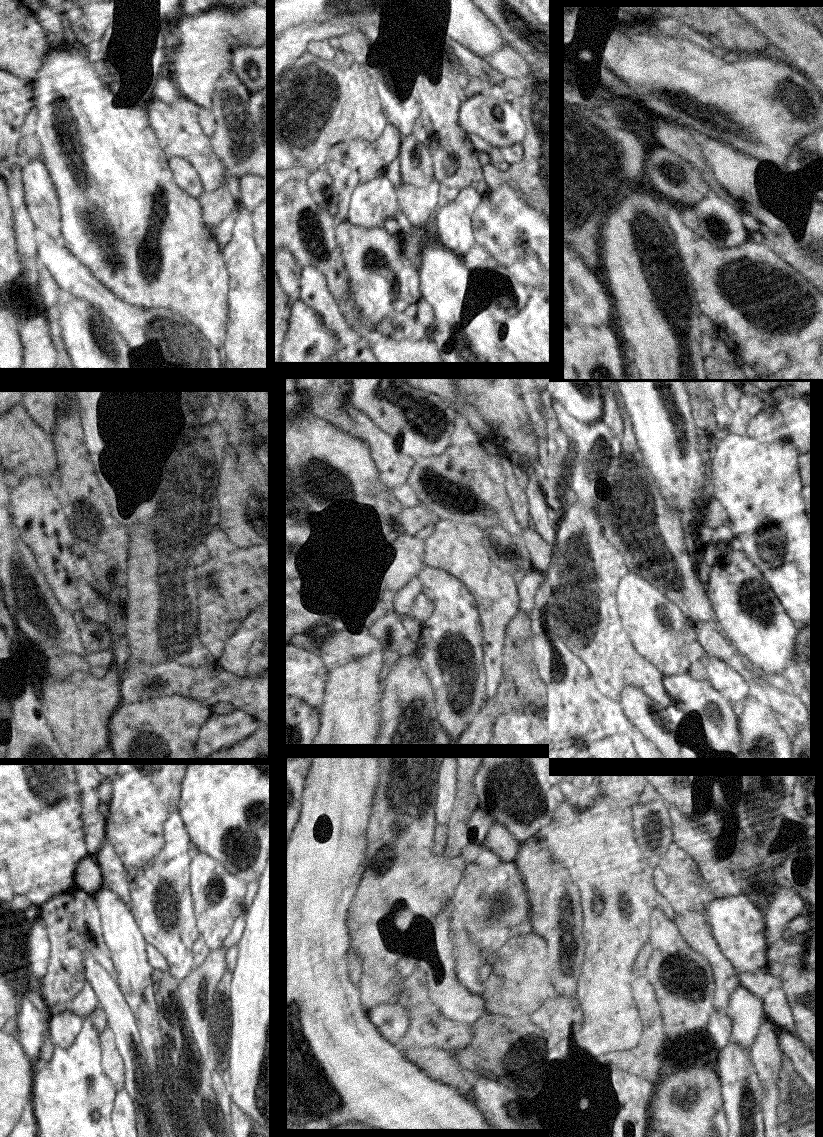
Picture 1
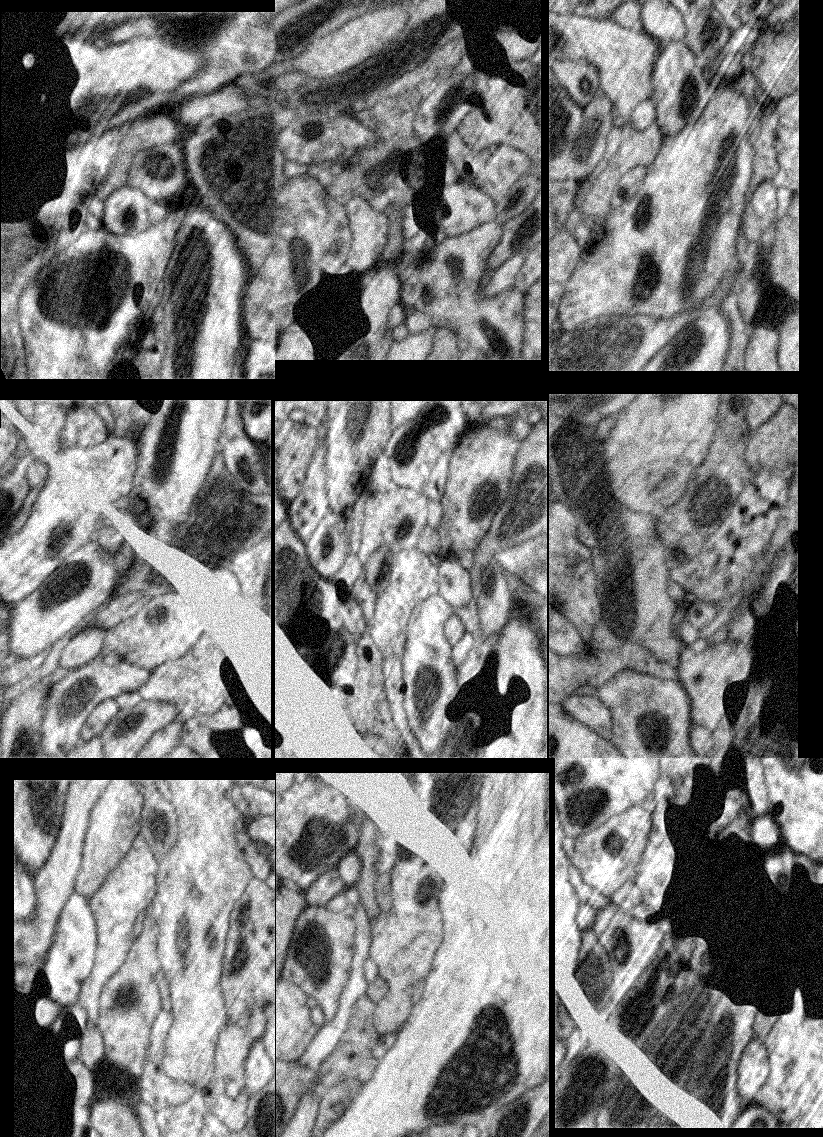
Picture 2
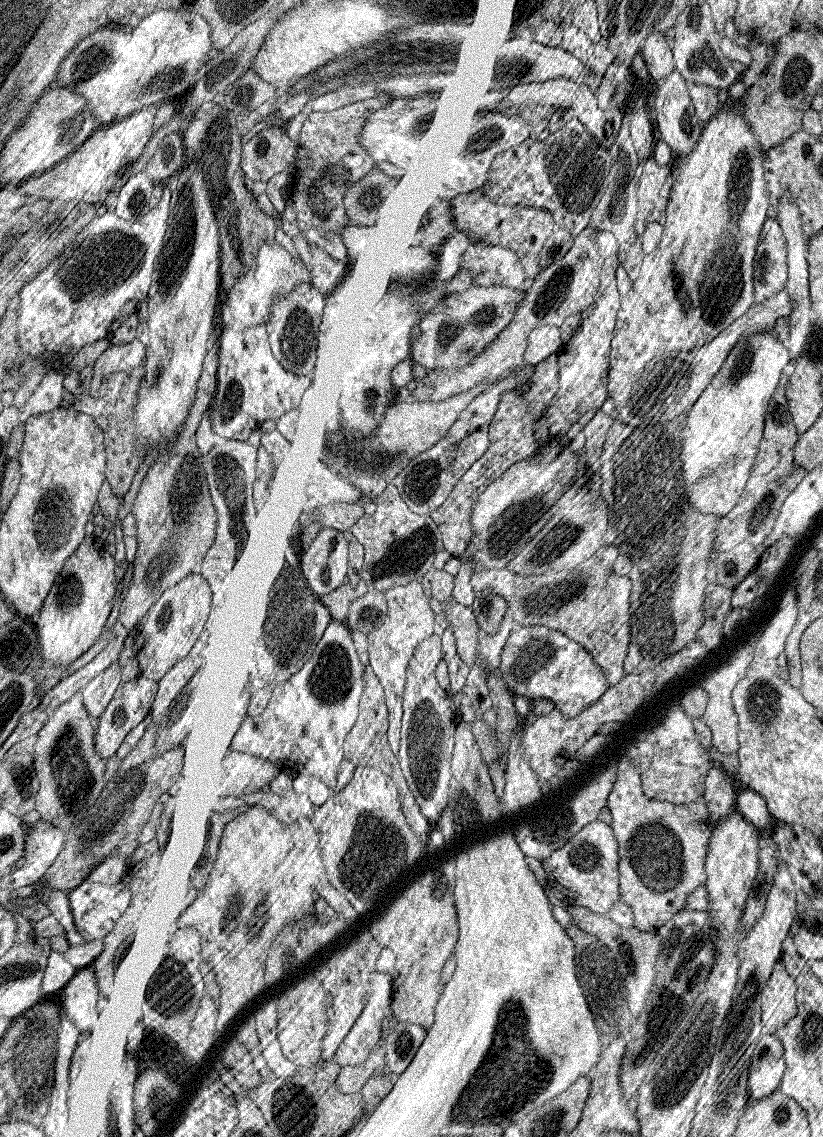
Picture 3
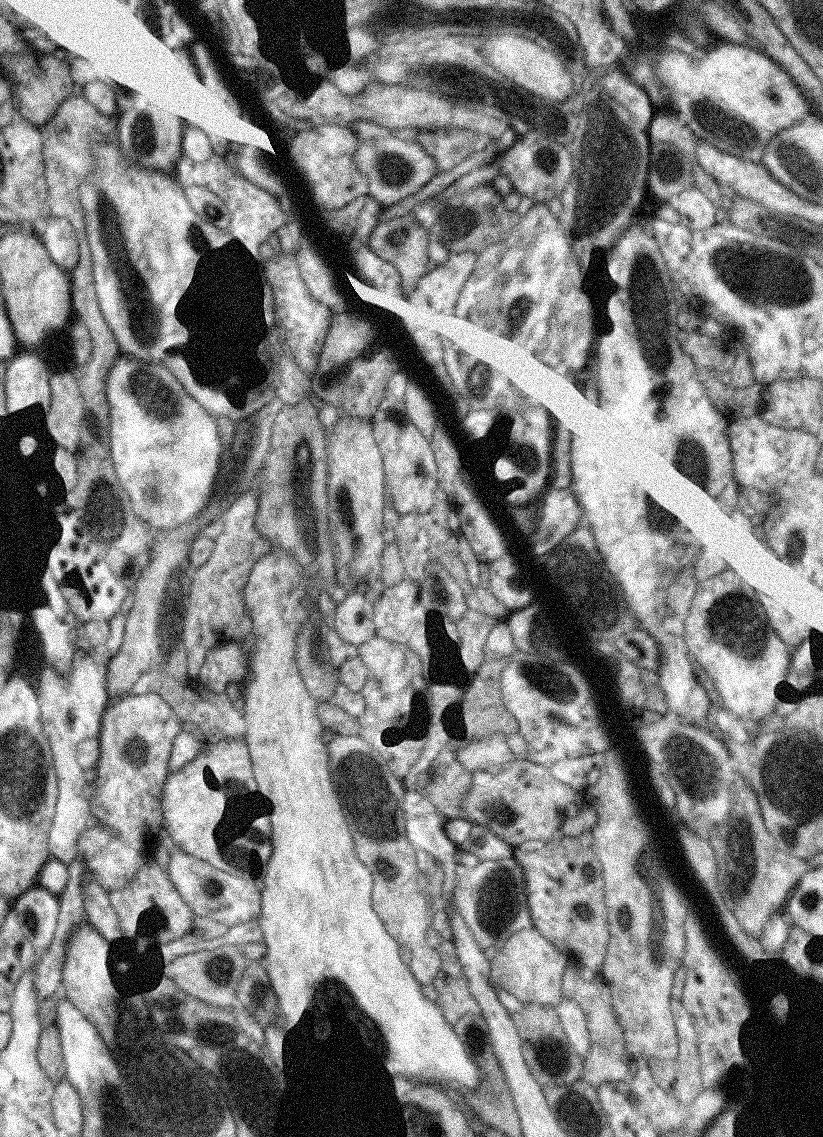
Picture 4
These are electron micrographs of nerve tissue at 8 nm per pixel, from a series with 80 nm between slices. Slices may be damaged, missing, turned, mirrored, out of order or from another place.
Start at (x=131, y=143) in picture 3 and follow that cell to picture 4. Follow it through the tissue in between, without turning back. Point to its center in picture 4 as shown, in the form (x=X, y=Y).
(x=752, y=181)

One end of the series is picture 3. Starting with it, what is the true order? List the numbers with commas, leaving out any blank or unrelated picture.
3, 1, 2, 4

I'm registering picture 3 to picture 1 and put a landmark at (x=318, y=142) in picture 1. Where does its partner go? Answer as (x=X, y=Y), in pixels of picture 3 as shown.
(x=559, y=207)

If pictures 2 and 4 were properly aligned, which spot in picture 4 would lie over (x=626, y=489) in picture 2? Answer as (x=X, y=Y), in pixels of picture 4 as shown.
(x=177, y=497)

